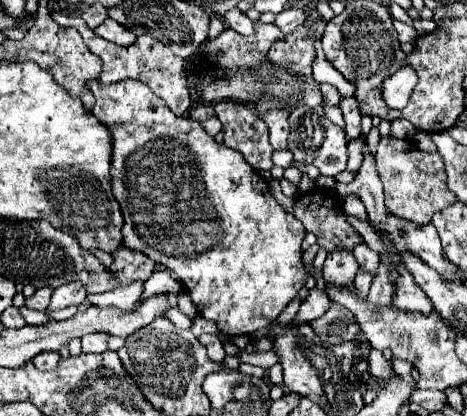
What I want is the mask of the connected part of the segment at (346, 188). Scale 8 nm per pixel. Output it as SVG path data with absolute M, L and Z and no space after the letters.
M365 149L363 153L365 153L365 159L363 159L363 165L357 171L355 179L351 183L337 183L333 187L333 194L341 199L347 197L347 195L357 195L365 203L365 207L367 207L369 221L373 225L379 225L381 221L387 219L389 209L385 207L383 187L381 187L377 169L375 169L375 161L369 155L369 149Z

